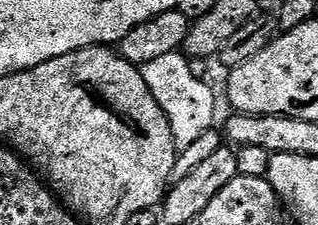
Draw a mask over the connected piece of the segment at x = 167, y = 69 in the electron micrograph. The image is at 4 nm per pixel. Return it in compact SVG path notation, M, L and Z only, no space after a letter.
M182 52L169 53L142 67L144 83L167 114L178 148L189 147L215 125L215 98L209 83L194 75L188 56Z

